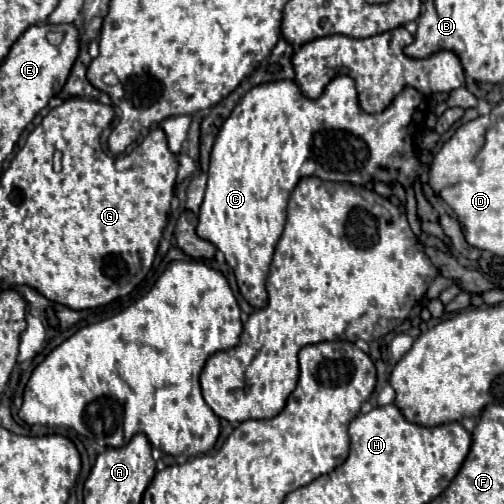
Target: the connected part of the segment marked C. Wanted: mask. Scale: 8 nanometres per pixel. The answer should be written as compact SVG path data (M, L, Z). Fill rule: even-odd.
M336 76L316 100L302 96L292 80L266 82L254 86L244 94L216 136L210 154L206 196L200 206L200 222L196 232L200 238L210 240L220 252L224 252L226 262L236 274L240 294L252 308L266 306L268 294L264 284L268 268L278 238L284 230L288 198L298 180L304 176L318 176L322 180L350 184L368 184L368 180L382 180L388 184L400 182L404 188L412 186L424 168L416 158L414 138L410 140L408 128L410 124L422 122L424 114L426 98L412 86L406 86L384 112L366 114L358 104L356 86L350 76Z

